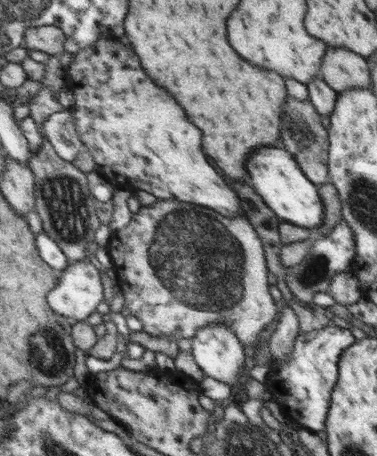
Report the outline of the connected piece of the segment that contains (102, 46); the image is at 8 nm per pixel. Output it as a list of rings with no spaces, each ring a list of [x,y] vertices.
[[[101,36],[96,44],[73,55],[73,60],[69,60],[66,68],[70,79],[78,86],[78,89],[72,89],[76,103],[70,107],[70,111],[74,115],[82,143],[95,162],[104,166],[104,180],[116,182],[118,188],[125,191],[129,188],[144,190],[156,199],[200,205],[225,217],[243,215],[242,201],[237,193],[226,186],[222,176],[218,176],[216,170],[206,162],[206,156],[200,150],[198,128],[186,120],[182,108],[168,96],[168,92],[164,88],[158,88],[144,74],[136,54],[124,46],[122,39]]]

